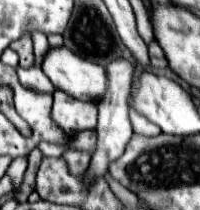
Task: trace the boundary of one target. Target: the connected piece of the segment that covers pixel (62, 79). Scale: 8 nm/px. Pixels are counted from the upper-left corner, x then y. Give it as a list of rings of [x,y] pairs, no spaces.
[[[49,47],[41,69],[59,91],[75,99],[91,101],[101,99],[105,93],[105,69],[97,63],[79,59],[79,55],[67,51],[67,47]]]

